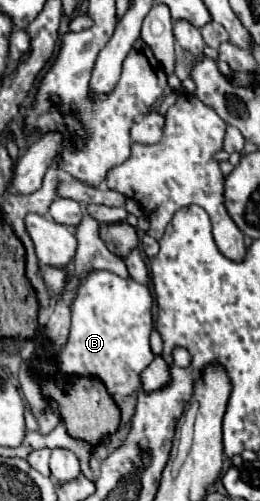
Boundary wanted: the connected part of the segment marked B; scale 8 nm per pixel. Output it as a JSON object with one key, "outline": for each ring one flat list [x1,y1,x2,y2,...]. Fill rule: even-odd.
{"outline":[[92,269,76,287,70,305,70,339,58,355,58,371,68,381,76,377,96,377,110,395,132,395,140,389,140,373,152,363,150,349,152,295,146,285,122,279,110,271]]}

